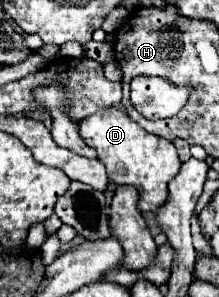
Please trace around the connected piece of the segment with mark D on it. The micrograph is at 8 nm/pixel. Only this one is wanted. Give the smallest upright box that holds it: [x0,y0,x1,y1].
[78,108,180,212]

